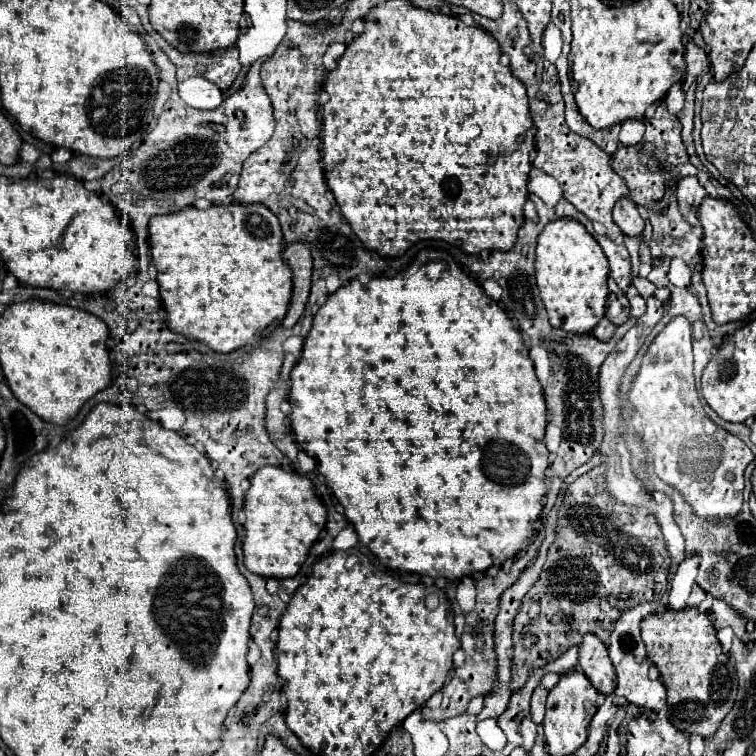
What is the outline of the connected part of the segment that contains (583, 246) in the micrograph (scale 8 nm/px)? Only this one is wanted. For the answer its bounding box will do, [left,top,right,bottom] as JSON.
[536,218,608,334]

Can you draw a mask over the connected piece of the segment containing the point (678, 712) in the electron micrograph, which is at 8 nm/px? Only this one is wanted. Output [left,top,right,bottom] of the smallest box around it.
[642,608,738,738]

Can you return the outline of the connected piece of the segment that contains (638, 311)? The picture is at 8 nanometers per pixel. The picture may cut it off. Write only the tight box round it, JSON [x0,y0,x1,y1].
[624,286,646,318]

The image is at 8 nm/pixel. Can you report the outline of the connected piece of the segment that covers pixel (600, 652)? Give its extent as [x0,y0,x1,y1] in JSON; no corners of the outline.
[578,634,616,696]

